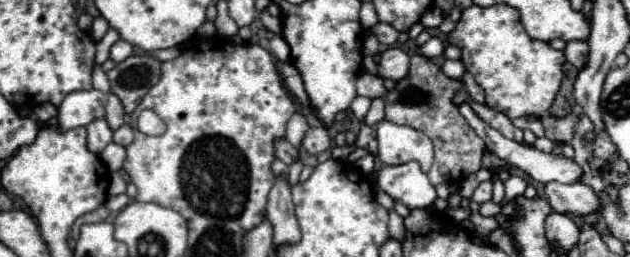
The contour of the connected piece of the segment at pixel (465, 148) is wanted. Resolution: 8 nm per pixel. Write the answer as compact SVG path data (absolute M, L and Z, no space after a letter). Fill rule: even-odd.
M414 56L410 62L408 76L400 80L398 86L384 96L386 120L422 130L434 142L436 158L428 172L428 178L434 186L456 184L456 182L462 182L468 174L478 172L482 154L486 150L484 140L472 130L466 118L452 104L452 96L460 88L462 88L462 82L448 78L432 60L428 60L426 56Z

